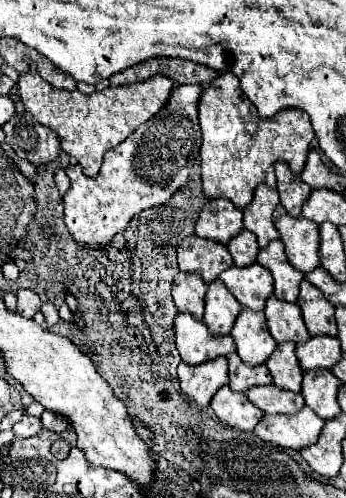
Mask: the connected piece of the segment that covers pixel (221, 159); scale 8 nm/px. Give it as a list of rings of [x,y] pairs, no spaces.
[[[220,73],[212,85],[204,87],[204,93],[198,101],[198,121],[202,131],[202,147],[200,147],[200,165],[202,165],[202,187],[208,199],[224,197],[230,199],[236,207],[244,209],[254,195],[254,189],[260,183],[266,183],[276,187],[274,163],[286,161],[294,175],[300,175],[306,163],[310,141],[314,139],[314,131],[310,127],[310,119],[300,109],[282,109],[270,119],[260,119],[256,113],[256,107],[250,103],[250,99],[244,95],[244,91],[238,85],[238,79],[232,73]]]

